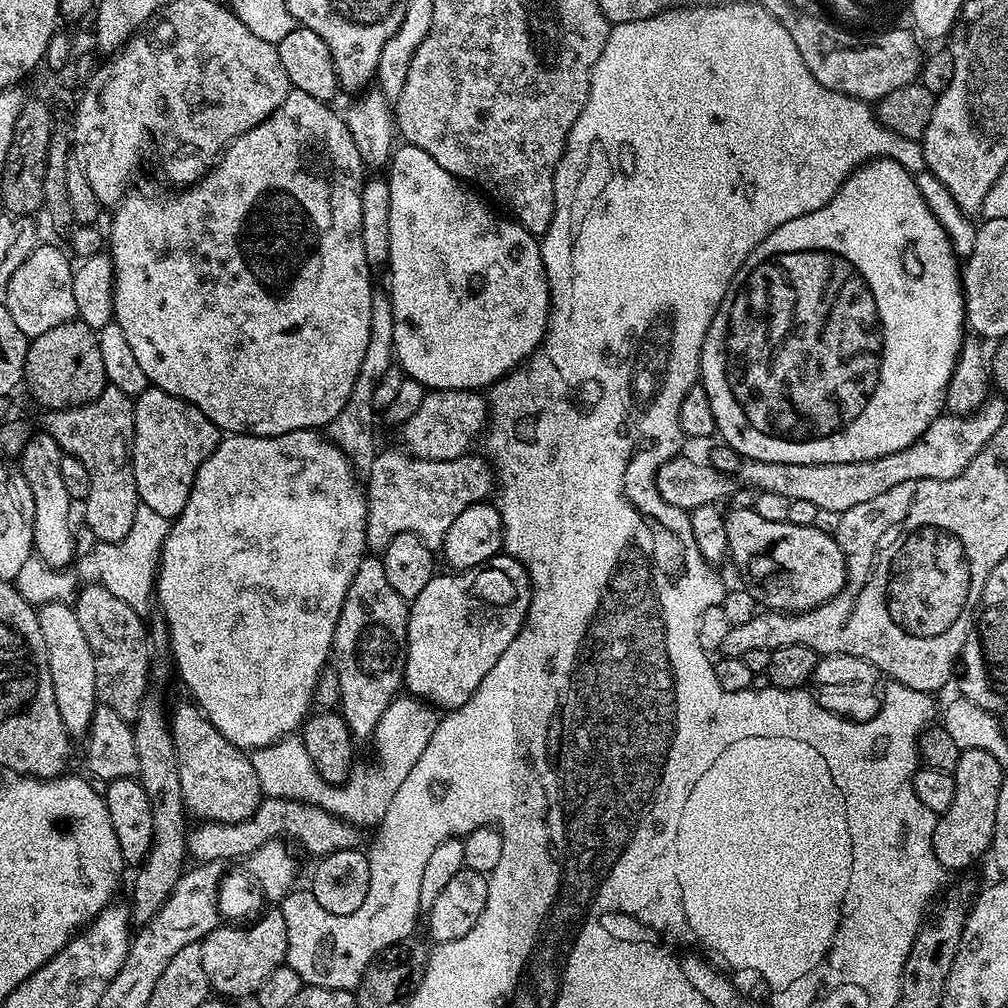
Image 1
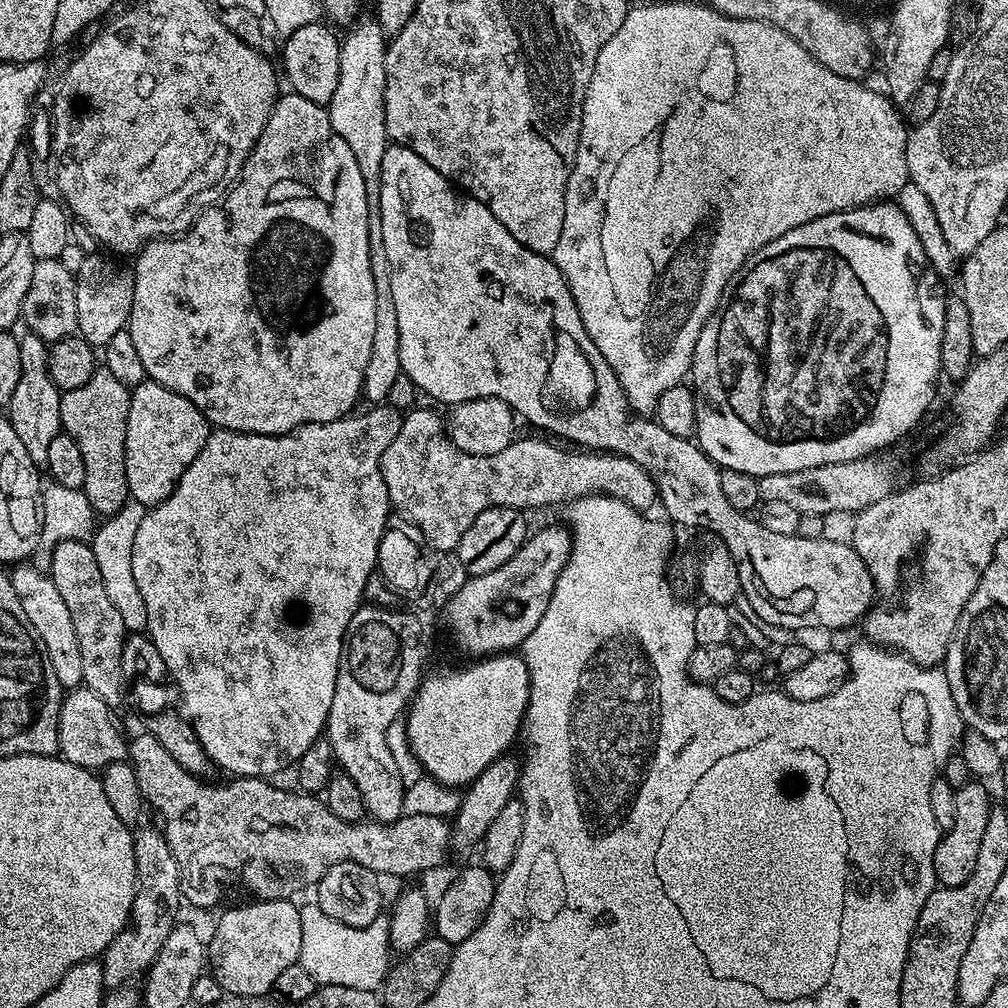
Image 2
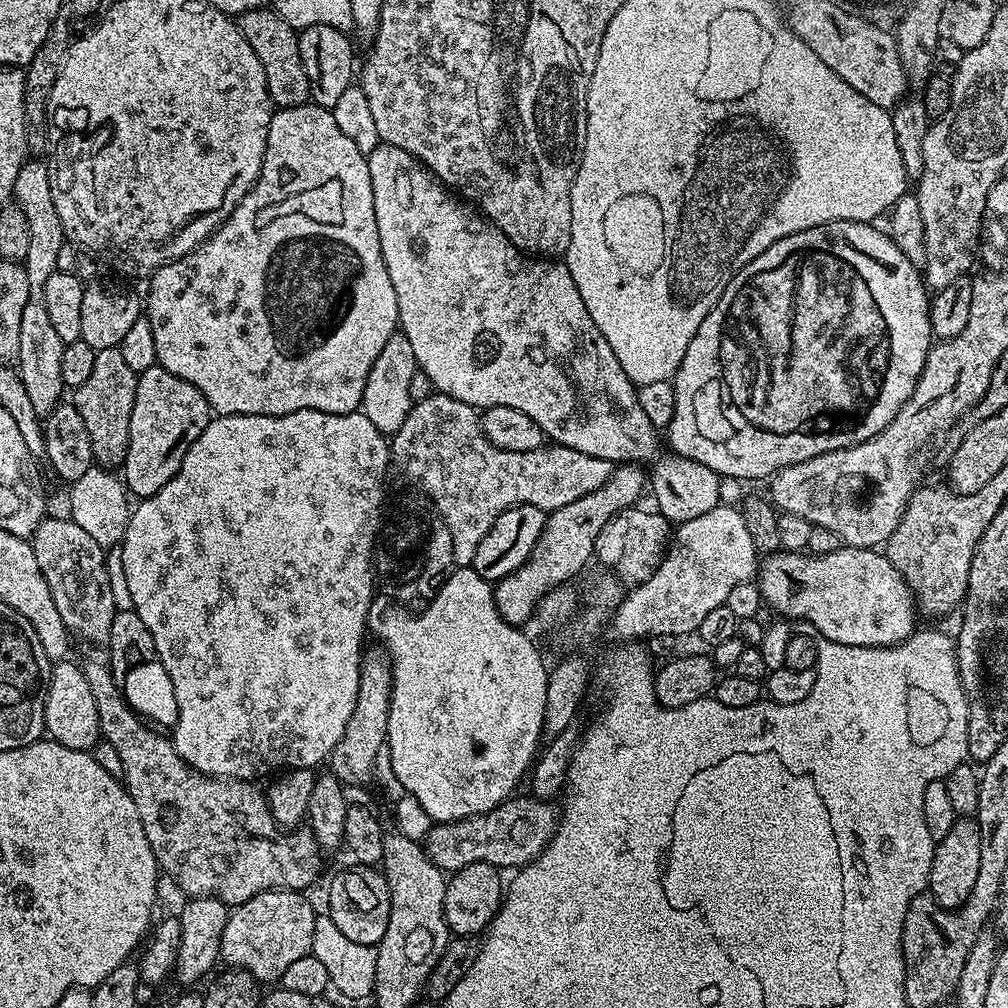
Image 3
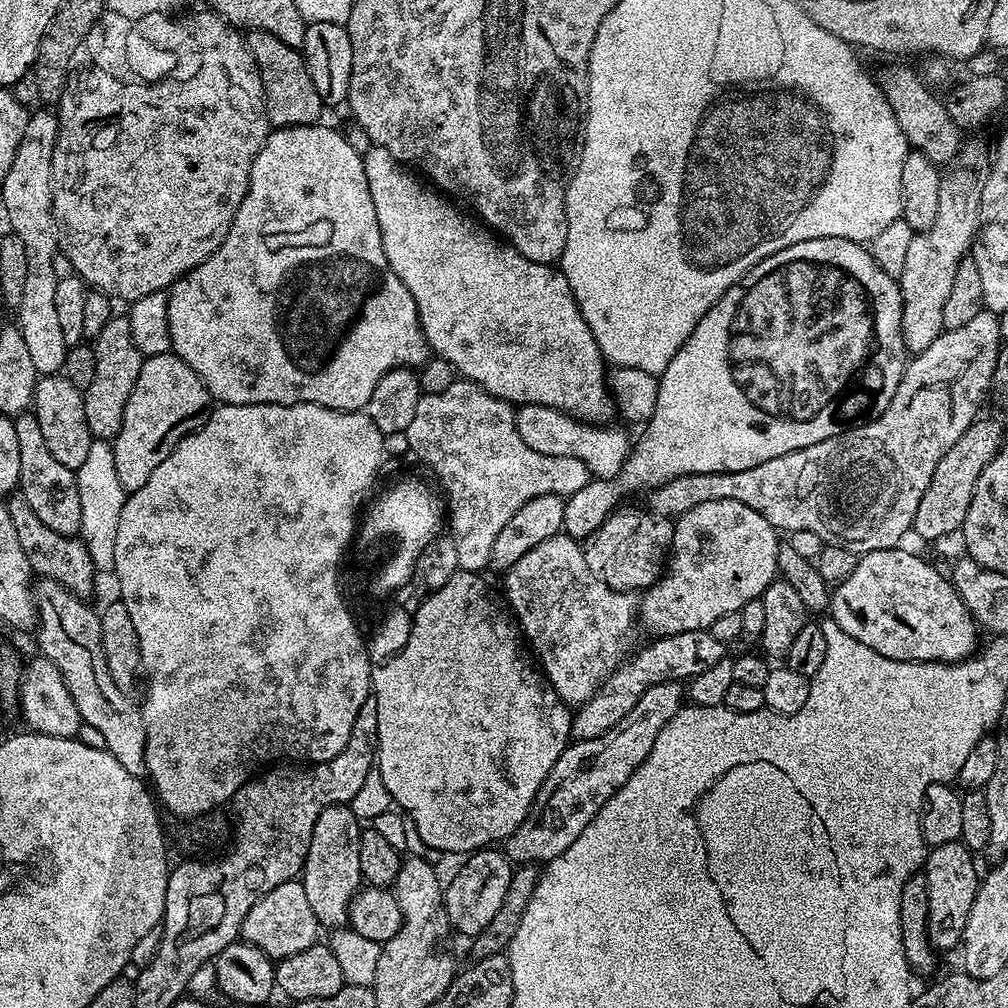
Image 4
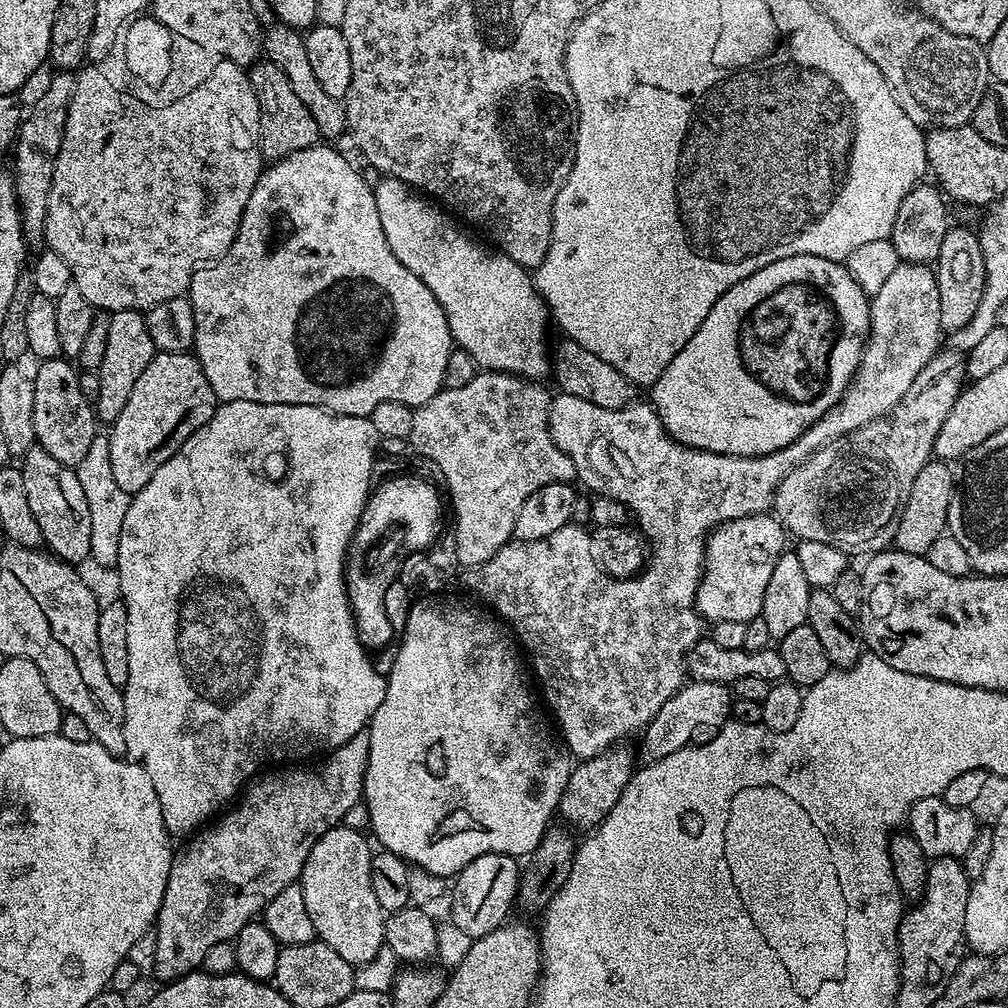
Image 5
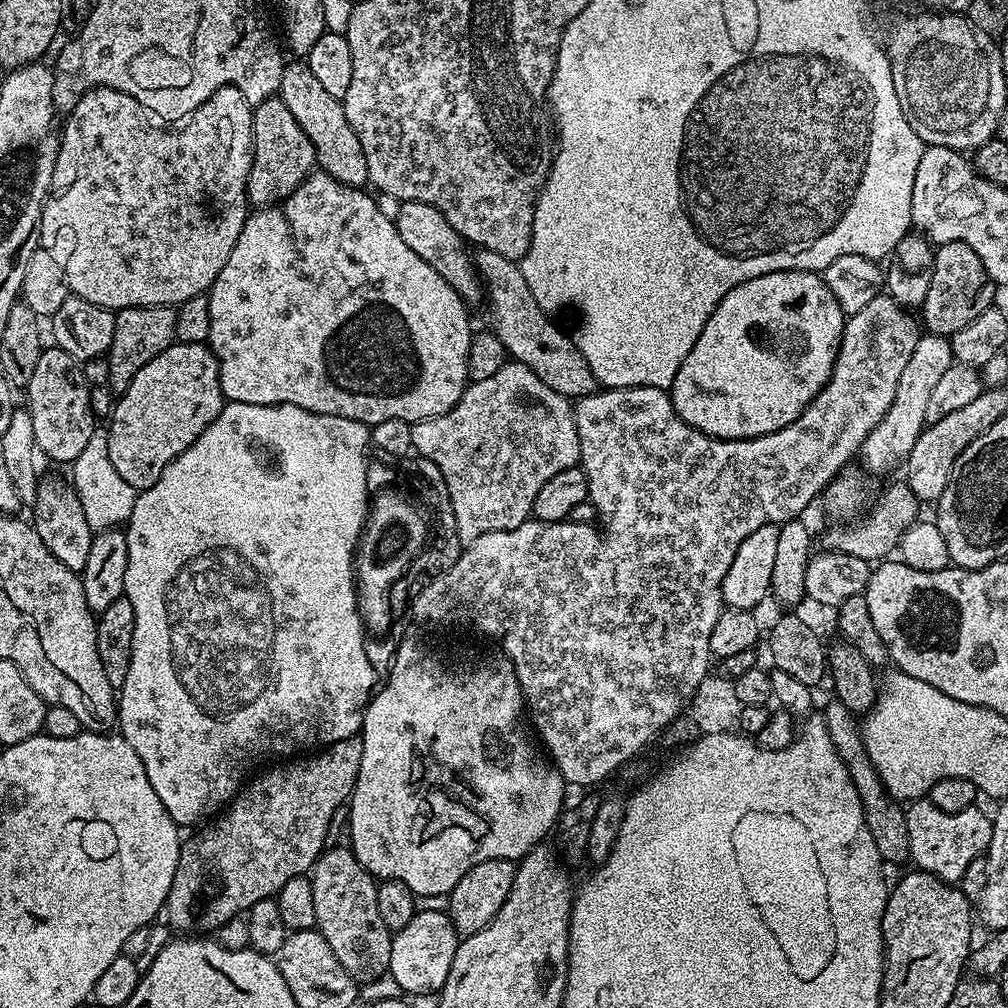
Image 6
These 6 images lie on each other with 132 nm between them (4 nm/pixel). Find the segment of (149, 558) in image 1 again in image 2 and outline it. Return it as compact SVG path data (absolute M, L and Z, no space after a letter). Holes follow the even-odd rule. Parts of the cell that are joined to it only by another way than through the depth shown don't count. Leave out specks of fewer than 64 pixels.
M130 500L124 504L122 510L107 517L95 529L90 543L94 550L94 558L97 559L98 570L101 571L102 584L109 595L110 602L117 607L118 614L121 615L123 624L129 633L144 632L148 623L146 622L146 602L142 599L142 594L138 591L137 582L134 579L133 558L134 539L138 534L138 527L147 512L147 507L136 501Z

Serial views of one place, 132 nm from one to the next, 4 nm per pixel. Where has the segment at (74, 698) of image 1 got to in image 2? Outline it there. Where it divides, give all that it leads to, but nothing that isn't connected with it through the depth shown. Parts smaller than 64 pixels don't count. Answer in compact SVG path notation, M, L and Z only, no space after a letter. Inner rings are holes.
M16 566L11 569L10 575L14 594L18 594L18 602L22 602L22 610L26 613L26 618L38 630L38 638L42 638L42 646L46 646L46 654L50 654L50 666L54 666L54 674L58 677L60 687L65 690L79 688L83 685L82 678L82 650L78 646L78 634L74 630L74 621L70 618L70 609L66 607L66 601L58 595L58 589L54 587L51 575L47 571L35 566Z

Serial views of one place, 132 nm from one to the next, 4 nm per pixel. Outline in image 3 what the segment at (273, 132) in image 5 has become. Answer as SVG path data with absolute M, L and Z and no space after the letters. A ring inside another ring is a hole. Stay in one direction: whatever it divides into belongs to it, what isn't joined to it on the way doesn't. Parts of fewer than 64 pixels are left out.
M266 6L244 12L237 19L237 24L240 33L249 42L250 48L254 50L254 54L258 55L263 73L266 74L267 92L271 96L273 105L279 108L289 108L307 103L311 99L309 79L301 62L297 29L291 27L277 12Z

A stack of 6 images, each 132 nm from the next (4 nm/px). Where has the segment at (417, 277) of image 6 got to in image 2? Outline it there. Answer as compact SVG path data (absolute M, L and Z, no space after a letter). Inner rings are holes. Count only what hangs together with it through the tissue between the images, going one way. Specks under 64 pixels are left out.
M294 91L287 95L277 99L254 150L240 171L240 179L228 189L222 206L207 209L190 228L175 238L149 240L135 257L134 306L130 310L126 331L130 338L134 338L145 377L190 398L190 402L202 410L209 425L231 432L281 436L304 424L334 422L349 415L355 409L352 407L356 399L361 399L366 362L370 362L370 346L374 346L378 294L370 270L368 195L366 182L362 182L362 170L358 170L358 158L354 158L354 150L350 150L350 146L338 138L334 126L330 126L325 105L310 102L310 98L302 98Z

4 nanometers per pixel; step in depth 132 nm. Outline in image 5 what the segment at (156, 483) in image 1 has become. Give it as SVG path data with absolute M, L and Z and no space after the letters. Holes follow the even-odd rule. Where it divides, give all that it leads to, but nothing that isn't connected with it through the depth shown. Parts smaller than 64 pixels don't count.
M157 352L150 366L138 374L138 382L130 390L130 402L107 433L111 473L118 486L129 494L142 490L154 470L173 456L198 426L210 422L217 407L214 390L210 390L210 382L206 382L206 374L202 374L202 366L192 352Z

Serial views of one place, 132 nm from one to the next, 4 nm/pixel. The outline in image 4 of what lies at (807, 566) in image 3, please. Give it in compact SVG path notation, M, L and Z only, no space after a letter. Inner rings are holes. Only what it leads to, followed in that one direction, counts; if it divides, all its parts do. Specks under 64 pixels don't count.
M904 546L863 553L857 559L850 578L831 589L830 619L843 632L850 634L850 638L858 638L862 646L870 646L870 650L895 660L935 660L951 664L963 662L977 651L978 625L956 593L951 579L945 573L943 576L930 561L907 552Z

